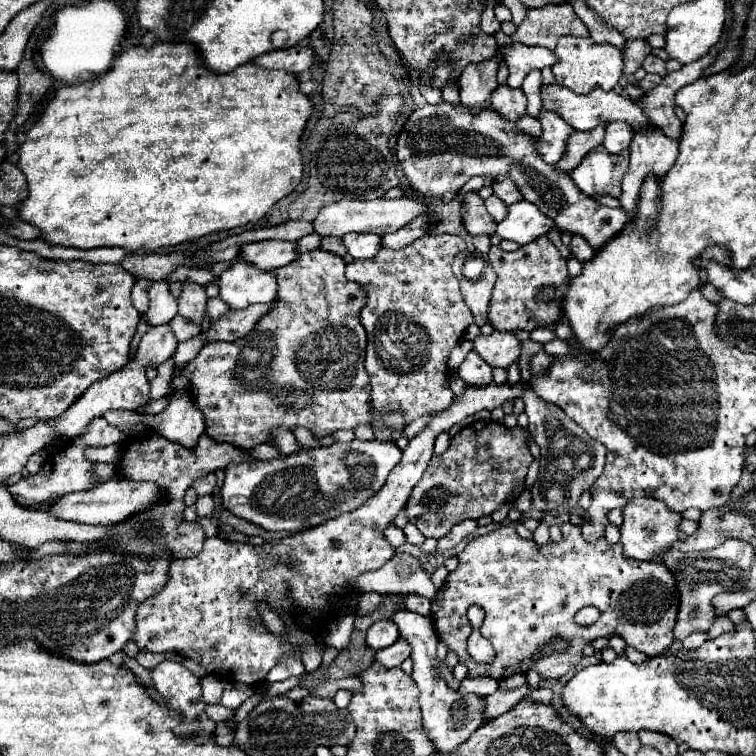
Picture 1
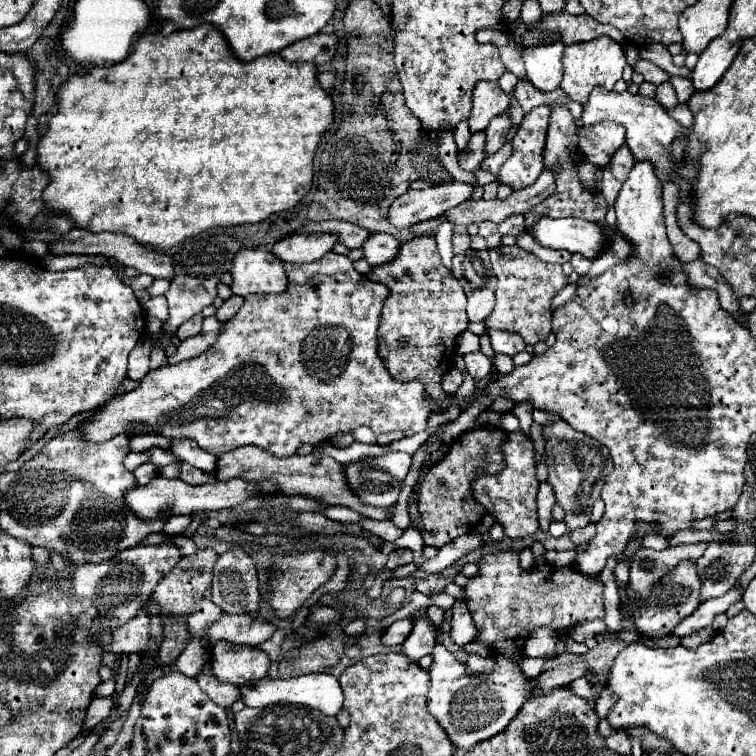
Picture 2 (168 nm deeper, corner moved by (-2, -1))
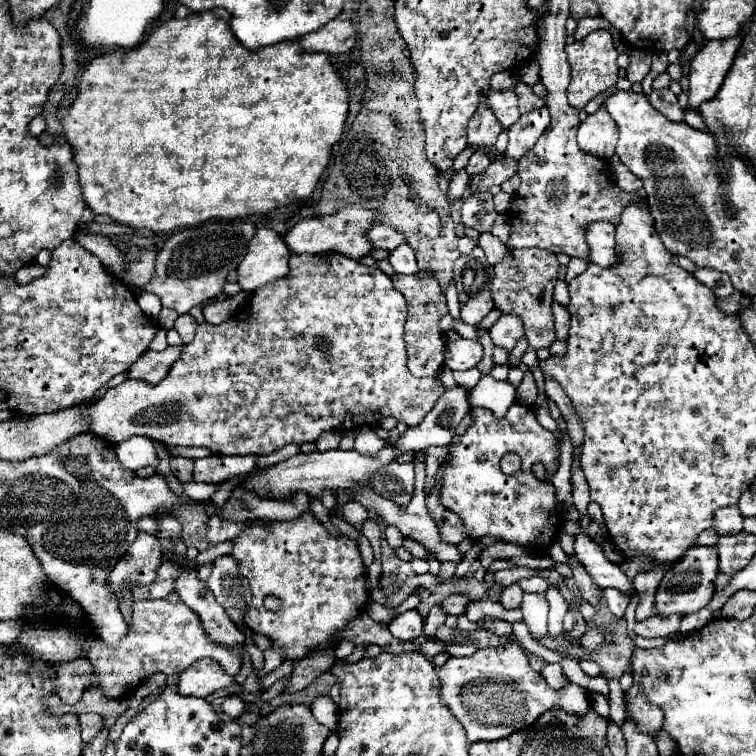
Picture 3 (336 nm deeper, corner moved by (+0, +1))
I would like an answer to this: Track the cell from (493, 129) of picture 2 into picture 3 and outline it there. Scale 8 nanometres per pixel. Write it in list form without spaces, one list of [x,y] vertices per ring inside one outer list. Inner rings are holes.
[[[482,149],[482,151],[474,151],[474,153],[470,155],[470,159],[468,159],[466,171],[468,171],[468,175],[482,173],[490,163],[492,163],[492,157],[490,157],[488,151],[484,151],[484,149]]]

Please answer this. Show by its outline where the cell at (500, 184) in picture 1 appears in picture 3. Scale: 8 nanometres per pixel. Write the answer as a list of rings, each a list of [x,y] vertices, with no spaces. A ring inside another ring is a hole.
[[[546,107],[522,115],[514,123],[514,127],[510,127],[508,131],[510,141],[506,147],[506,155],[514,161],[520,161],[520,157],[524,157],[534,147],[534,143],[538,141],[542,131],[548,127],[548,123],[550,123],[550,115]]]

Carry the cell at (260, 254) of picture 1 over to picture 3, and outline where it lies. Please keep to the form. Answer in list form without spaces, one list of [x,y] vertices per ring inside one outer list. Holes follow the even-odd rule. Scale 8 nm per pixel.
[[[348,205],[334,215],[304,219],[304,221],[296,223],[296,227],[292,227],[284,235],[284,243],[288,245],[288,249],[292,253],[298,253],[298,255],[302,255],[302,253],[330,253],[332,251],[332,253],[346,255],[350,259],[360,259],[372,251],[372,247],[364,235],[368,231],[368,227],[372,227],[376,223],[374,217],[376,217],[376,211],[368,211],[358,205]]]

